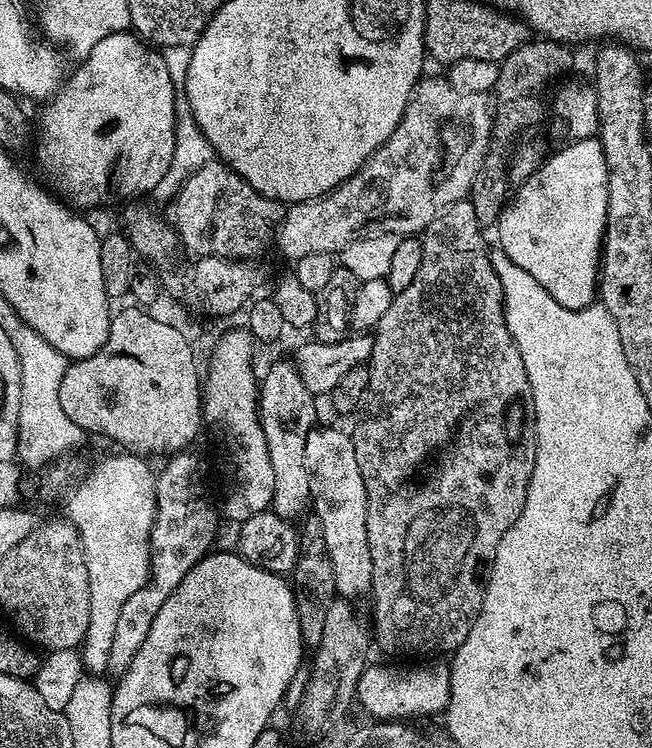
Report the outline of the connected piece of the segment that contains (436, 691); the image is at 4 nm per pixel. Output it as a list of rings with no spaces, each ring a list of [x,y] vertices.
[[[416,662],[413,668],[391,668],[388,664],[376,664],[365,667],[362,678],[358,678],[356,700],[369,712],[373,721],[401,721],[408,722],[411,716],[436,716],[447,709],[450,702],[450,674],[451,667],[444,664],[428,664],[432,662]]]

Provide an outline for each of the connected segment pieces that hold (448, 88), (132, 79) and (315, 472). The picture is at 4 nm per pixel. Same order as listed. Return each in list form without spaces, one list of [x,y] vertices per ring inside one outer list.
[[[425,75],[416,84],[416,89],[412,92],[412,97],[408,99],[406,110],[402,114],[402,118],[398,122],[398,126],[394,130],[394,134],[390,134],[390,138],[386,138],[386,142],[382,142],[382,146],[378,150],[374,150],[372,157],[367,160],[357,172],[352,175],[349,180],[342,182],[333,192],[328,192],[324,196],[319,196],[313,200],[303,200],[297,204],[287,205],[284,218],[278,225],[278,231],[274,236],[274,244],[280,252],[285,256],[289,262],[307,256],[308,254],[339,254],[346,246],[350,246],[352,240],[358,239],[363,232],[368,234],[375,234],[378,232],[395,232],[397,236],[403,238],[413,234],[423,233],[424,229],[428,227],[428,223],[433,220],[437,214],[440,213],[446,206],[450,206],[454,202],[465,199],[471,193],[472,183],[478,174],[478,170],[486,163],[490,149],[488,143],[491,142],[492,136],[494,137],[494,112],[488,104],[483,95],[475,96],[474,94],[466,94],[454,90],[454,86],[443,75],[428,76]]]
[[[131,31],[110,34],[90,50],[85,60],[75,65],[76,69],[67,73],[66,79],[61,83],[60,89],[46,101],[40,112],[40,128],[38,124],[38,162],[44,171],[44,176],[61,192],[59,195],[73,209],[96,208],[99,204],[112,204],[115,200],[128,200],[140,198],[143,192],[155,193],[159,189],[162,178],[166,178],[166,170],[170,170],[170,162],[174,158],[174,134],[176,133],[176,111],[174,110],[174,98],[178,93],[174,90],[174,82],[170,73],[166,71],[166,62],[163,55],[153,45],[143,41]]]
[[[340,428],[312,429],[306,440],[306,470],[310,478],[311,511],[316,511],[315,523],[326,538],[326,550],[330,553],[330,563],[337,564],[337,580],[344,598],[357,598],[371,593],[374,578],[374,562],[370,562],[370,542],[366,542],[366,486],[362,482],[362,470],[358,470],[358,454],[354,442],[347,431]]]

